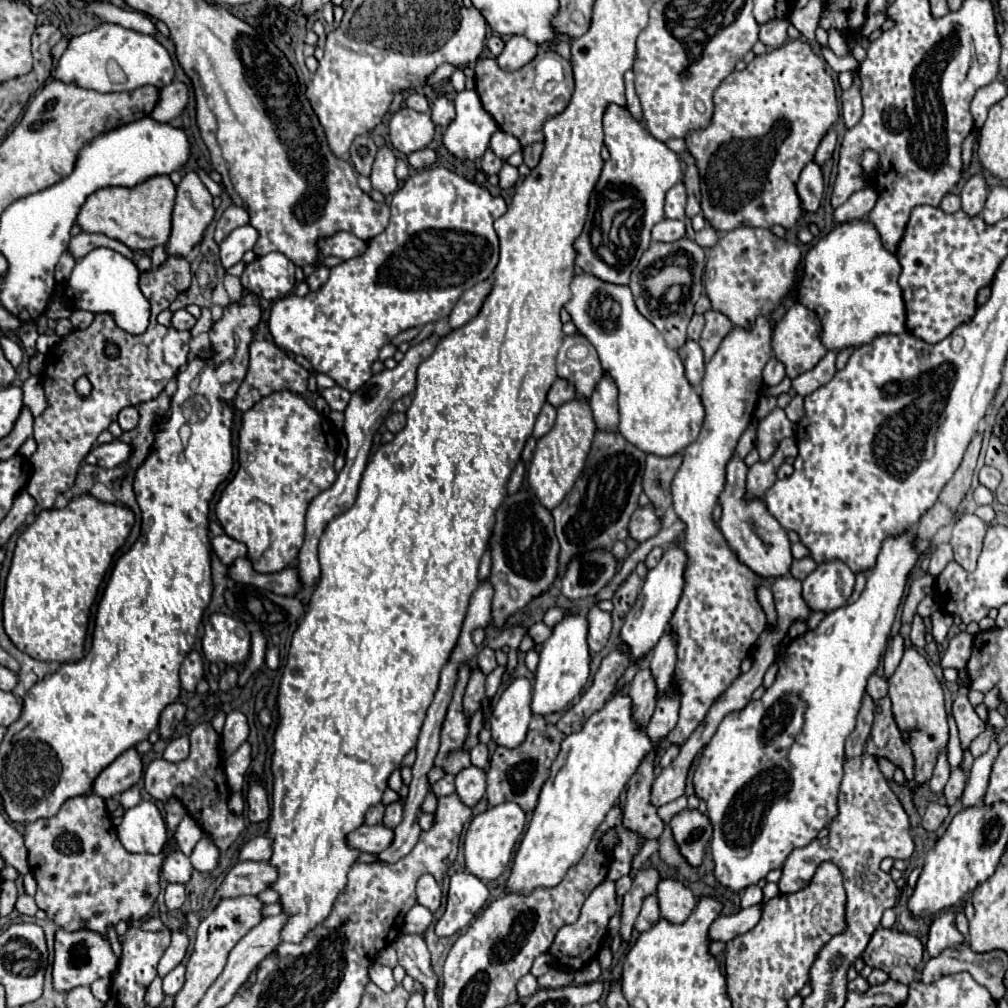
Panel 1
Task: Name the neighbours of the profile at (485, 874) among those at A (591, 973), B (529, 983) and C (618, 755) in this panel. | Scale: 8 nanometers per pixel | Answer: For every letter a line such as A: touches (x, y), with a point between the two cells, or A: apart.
A: apart
B: apart
C: touches (522, 833)

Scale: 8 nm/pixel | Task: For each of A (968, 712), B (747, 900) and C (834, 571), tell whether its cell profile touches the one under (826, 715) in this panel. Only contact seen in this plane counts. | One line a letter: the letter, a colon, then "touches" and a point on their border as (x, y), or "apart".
A: apart
B: touches (747, 887)
C: touches (836, 608)

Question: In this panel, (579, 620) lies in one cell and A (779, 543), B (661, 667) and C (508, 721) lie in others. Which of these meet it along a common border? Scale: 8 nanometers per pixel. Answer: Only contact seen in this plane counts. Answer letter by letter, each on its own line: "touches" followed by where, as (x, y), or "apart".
A: apart
B: apart
C: touches (531, 698)

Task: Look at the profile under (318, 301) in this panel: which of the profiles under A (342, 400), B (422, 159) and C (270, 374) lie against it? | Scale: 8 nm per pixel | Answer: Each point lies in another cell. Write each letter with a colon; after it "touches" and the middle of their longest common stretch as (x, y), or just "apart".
A: touches (344, 388)
B: touches (424, 168)
C: touches (278, 346)

